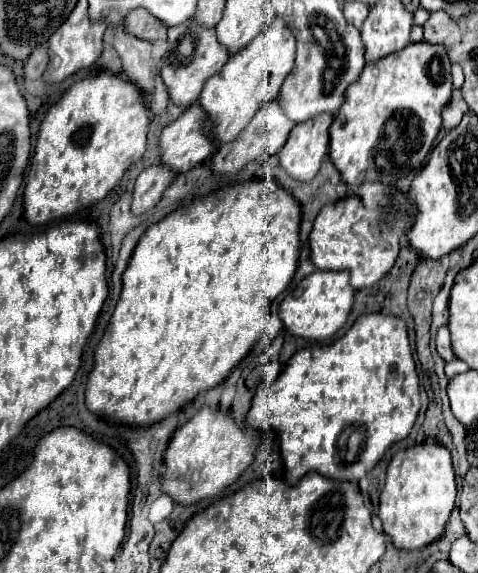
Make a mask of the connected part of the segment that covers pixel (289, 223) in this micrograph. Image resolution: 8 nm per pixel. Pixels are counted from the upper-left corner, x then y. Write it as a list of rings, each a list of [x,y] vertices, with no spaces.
[[[266,179],[266,181],[242,181],[234,183],[222,189],[216,189],[204,197],[196,197],[170,215],[166,215],[162,221],[154,223],[138,241],[132,259],[122,275],[122,293],[116,303],[116,309],[112,313],[112,319],[104,331],[104,337],[100,339],[94,355],[94,369],[88,377],[86,385],[86,407],[106,419],[112,421],[122,421],[128,425],[152,425],[162,421],[166,415],[178,411],[186,403],[190,403],[198,393],[216,387],[222,383],[228,373],[240,363],[240,359],[252,349],[252,345],[258,341],[258,337],[270,327],[270,309],[272,303],[276,301],[278,295],[282,295],[294,273],[296,273],[296,263],[300,255],[300,207],[296,207],[296,199],[284,191],[276,181]]]

